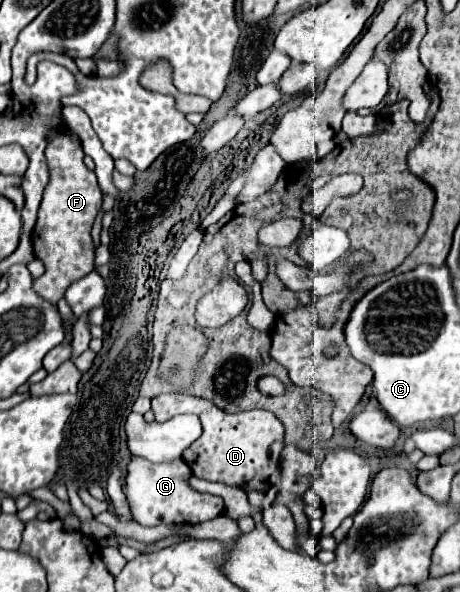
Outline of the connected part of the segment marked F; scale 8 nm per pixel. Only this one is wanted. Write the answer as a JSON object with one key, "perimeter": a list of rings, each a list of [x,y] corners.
{"perimeter":[[[55,135],[45,151],[51,171],[51,187],[45,187],[41,215],[31,233],[33,251],[35,257],[45,263],[45,275],[35,279],[33,287],[37,293],[41,293],[41,297],[57,303],[71,283],[95,269],[95,245],[91,239],[91,227],[97,211],[101,209],[101,189],[97,185],[95,173],[85,167],[85,153],[77,141],[71,141],[67,135]]]}

